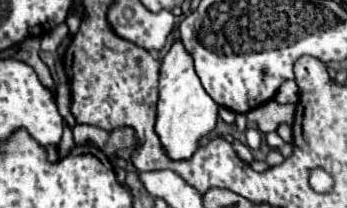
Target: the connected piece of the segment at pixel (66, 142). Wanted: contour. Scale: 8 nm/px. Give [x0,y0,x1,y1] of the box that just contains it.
[59,124,75,158]

